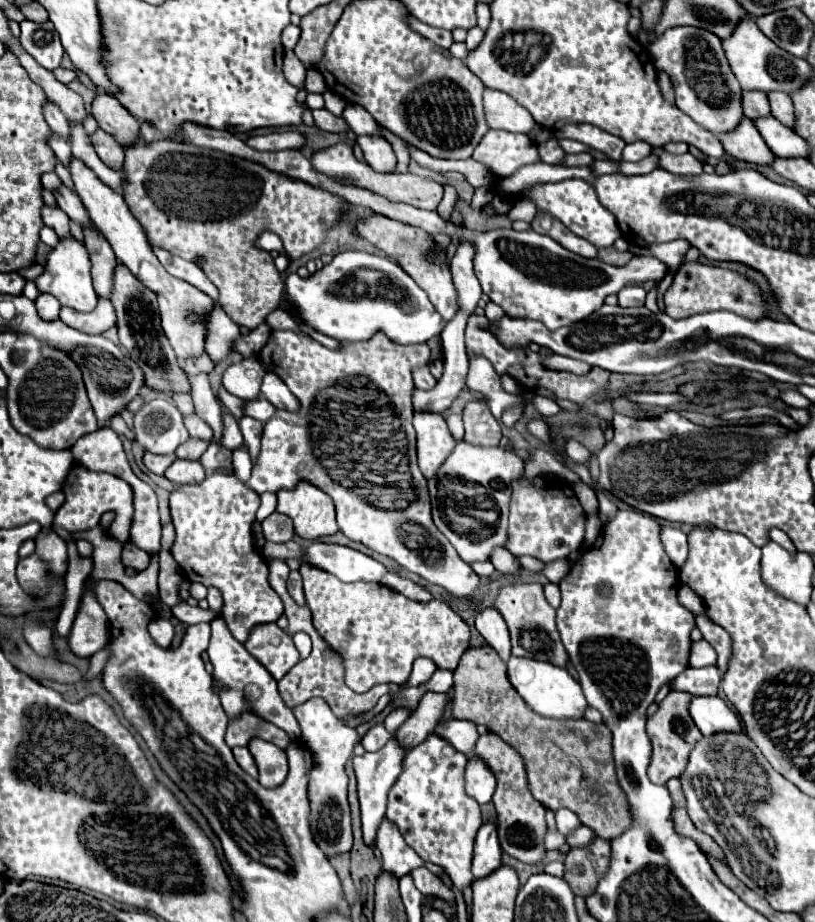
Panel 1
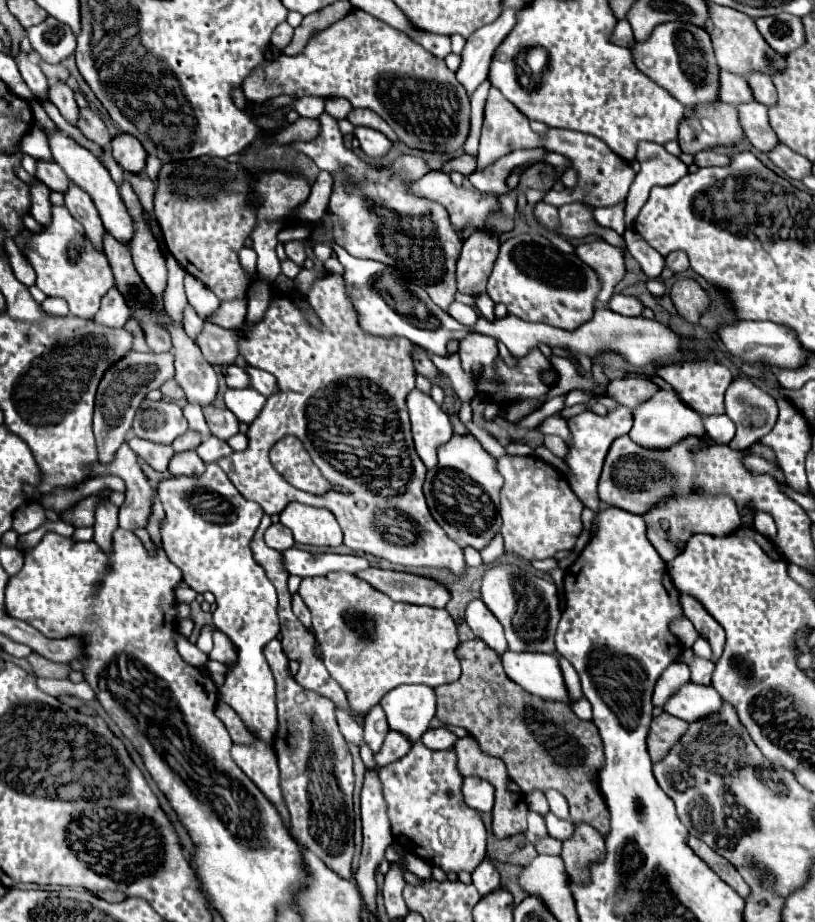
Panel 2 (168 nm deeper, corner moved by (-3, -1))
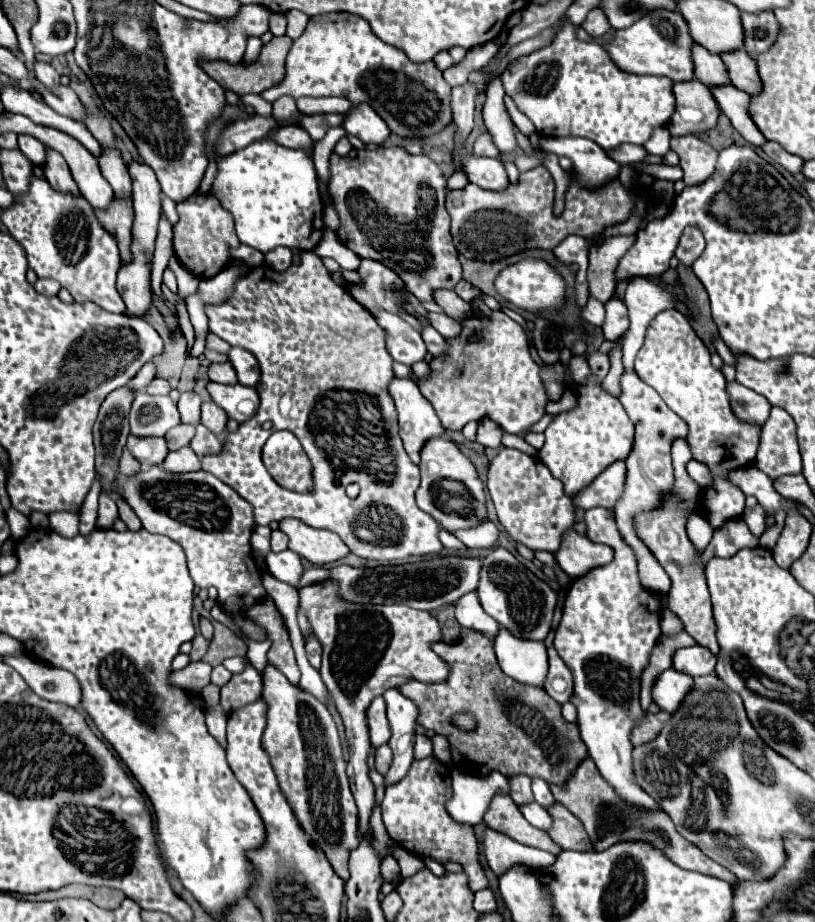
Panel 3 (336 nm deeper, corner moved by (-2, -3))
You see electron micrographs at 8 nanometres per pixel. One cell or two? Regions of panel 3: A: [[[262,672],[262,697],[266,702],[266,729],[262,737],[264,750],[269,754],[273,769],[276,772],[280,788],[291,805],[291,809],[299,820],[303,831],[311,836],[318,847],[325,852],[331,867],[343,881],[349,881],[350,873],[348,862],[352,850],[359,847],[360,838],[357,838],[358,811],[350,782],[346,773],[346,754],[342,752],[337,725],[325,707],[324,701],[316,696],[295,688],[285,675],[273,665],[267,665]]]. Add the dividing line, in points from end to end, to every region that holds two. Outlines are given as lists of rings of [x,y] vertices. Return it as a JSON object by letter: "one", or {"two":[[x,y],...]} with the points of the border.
{"A":"one"}

